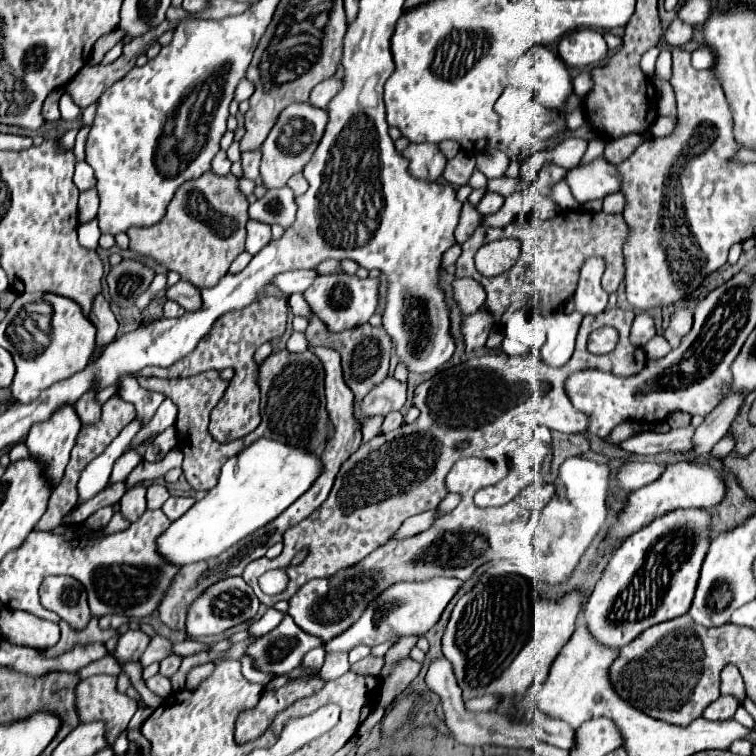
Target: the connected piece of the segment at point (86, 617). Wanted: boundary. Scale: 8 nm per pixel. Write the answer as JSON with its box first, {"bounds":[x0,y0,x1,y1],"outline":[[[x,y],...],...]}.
{"bounds":[41,577,93,631],"outline":[[[47,577],[41,585],[41,605],[49,611],[55,611],[77,631],[85,629],[93,617],[87,605],[87,593],[73,577]]]}

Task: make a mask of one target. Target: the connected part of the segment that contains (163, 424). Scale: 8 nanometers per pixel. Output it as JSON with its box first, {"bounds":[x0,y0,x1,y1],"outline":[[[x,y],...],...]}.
{"bounds":[129,399,177,449],"outline":[[[165,399],[157,411],[159,411],[157,417],[151,419],[149,427],[143,427],[143,429],[135,435],[135,439],[131,441],[129,449],[135,449],[137,445],[141,445],[141,443],[143,443],[141,439],[145,439],[145,437],[149,437],[149,435],[153,435],[153,433],[161,433],[161,431],[165,431],[167,427],[175,425],[175,419],[177,419],[177,407],[175,407],[175,403],[173,403],[171,399]]]}

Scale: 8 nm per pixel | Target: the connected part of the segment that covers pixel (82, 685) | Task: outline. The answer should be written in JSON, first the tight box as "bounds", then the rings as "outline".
{"bounds":[75,675,137,745],"outline":[[[93,675],[79,681],[75,689],[75,707],[81,721],[103,721],[105,739],[113,745],[115,737],[127,729],[129,719],[137,711],[137,701],[115,689],[117,677]]]}

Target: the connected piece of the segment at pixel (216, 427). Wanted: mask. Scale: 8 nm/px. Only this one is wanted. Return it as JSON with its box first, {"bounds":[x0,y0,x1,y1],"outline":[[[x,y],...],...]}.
{"bounds":[131,297,287,441],"outline":[[[261,297],[257,303],[251,303],[249,307],[243,307],[241,311],[229,311],[229,315],[223,315],[217,319],[217,327],[201,343],[197,345],[197,351],[193,355],[187,355],[185,359],[177,361],[175,365],[161,369],[161,367],[145,367],[143,371],[133,373],[131,377],[141,377],[141,375],[155,375],[155,377],[189,377],[189,375],[199,375],[203,371],[221,371],[225,367],[231,367],[235,371],[233,379],[229,381],[229,387],[211,411],[211,423],[209,431],[215,441],[235,441],[245,437],[247,433],[255,431],[261,423],[259,415],[259,403],[261,403],[261,391],[257,383],[257,361],[253,359],[255,351],[265,343],[271,341],[279,335],[285,333],[287,325],[287,299],[283,297]]]}

